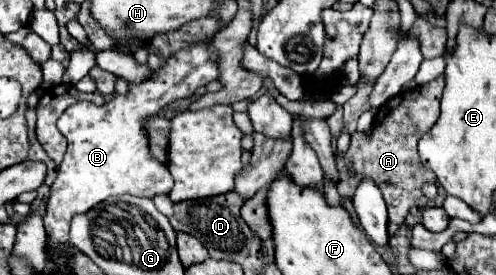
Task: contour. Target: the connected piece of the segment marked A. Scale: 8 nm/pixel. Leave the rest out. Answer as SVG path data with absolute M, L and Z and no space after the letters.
M439 76L415 90L403 90L401 94L385 102L385 106L381 106L369 134L353 132L349 150L335 156L339 170L337 190L341 197L352 198L357 184L363 178L373 178L387 202L391 234L405 222L405 216L413 206L415 208L427 206L427 198L421 190L423 184L437 184L437 176L431 170L427 170L419 160L417 142L425 132L431 130L431 126L439 118L439 100L443 94L443 86L445 78Z

